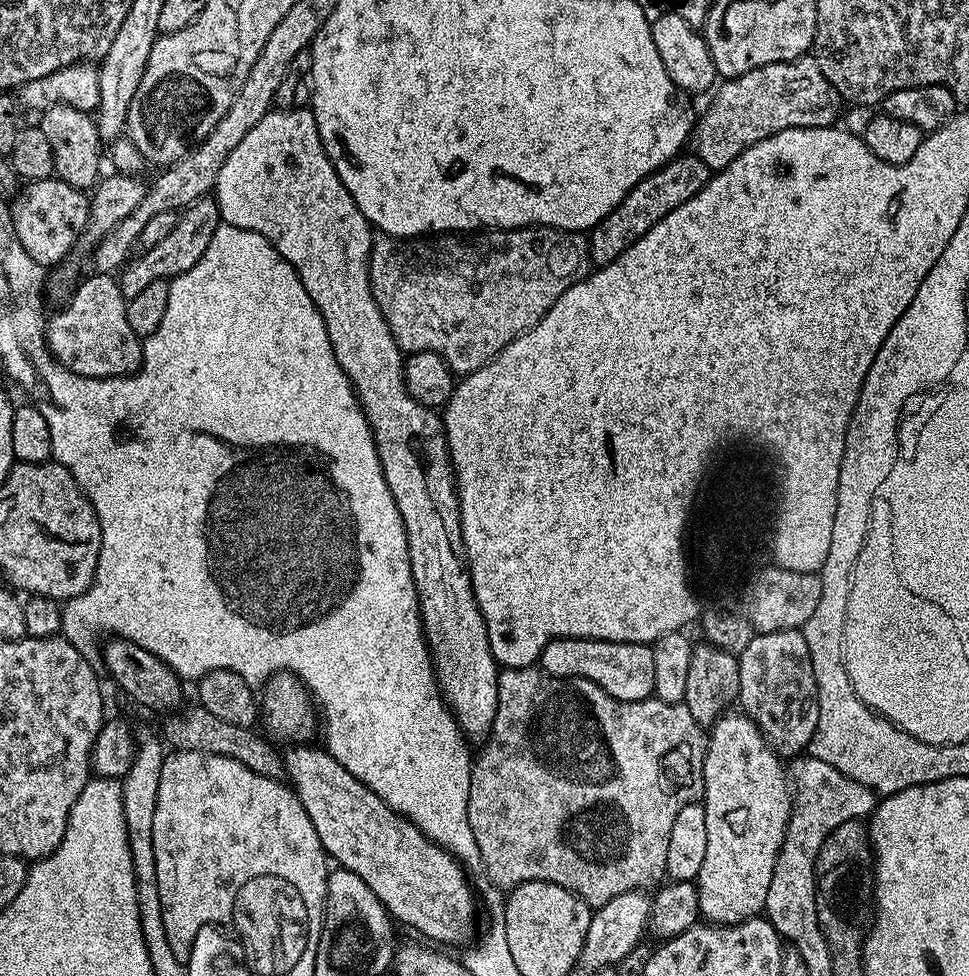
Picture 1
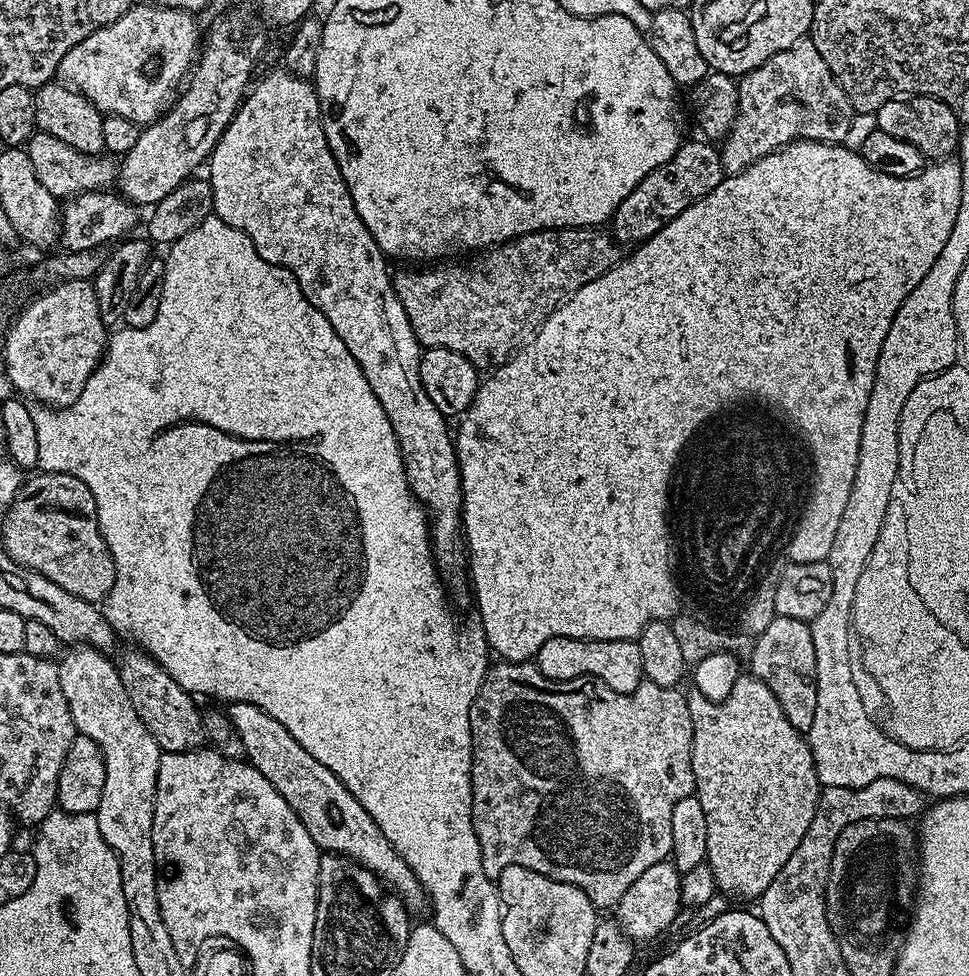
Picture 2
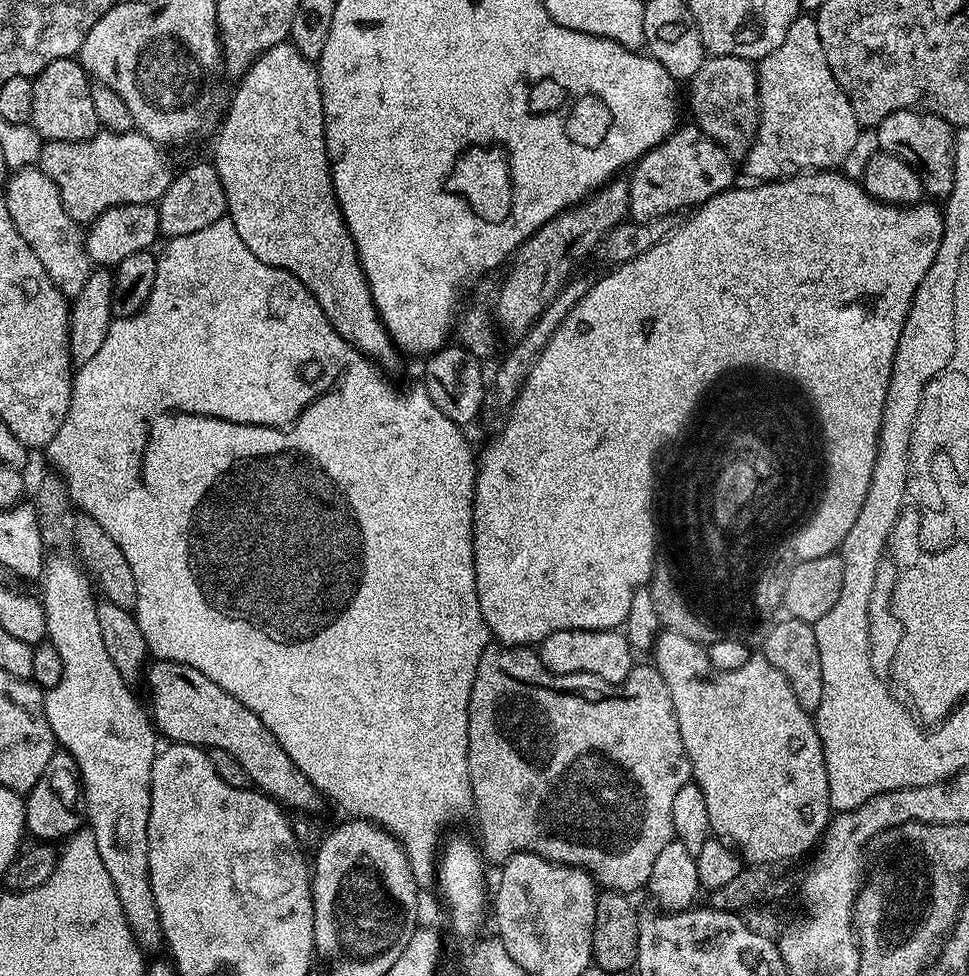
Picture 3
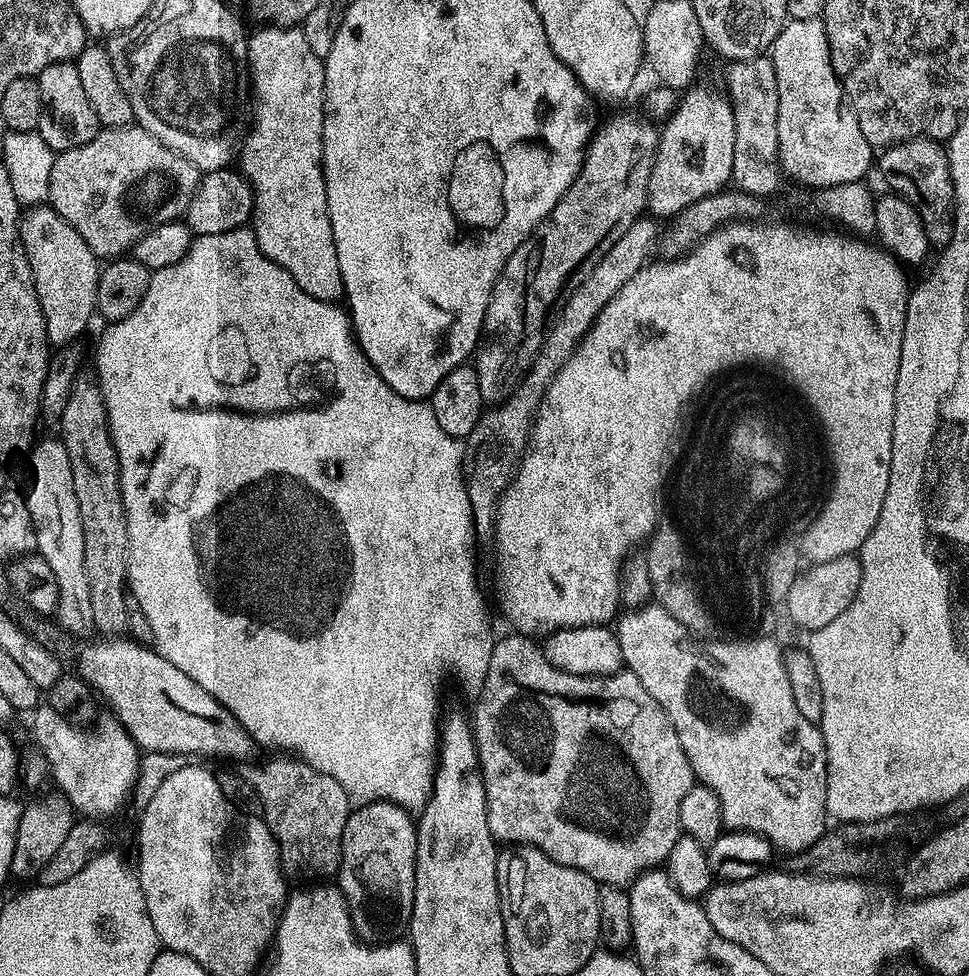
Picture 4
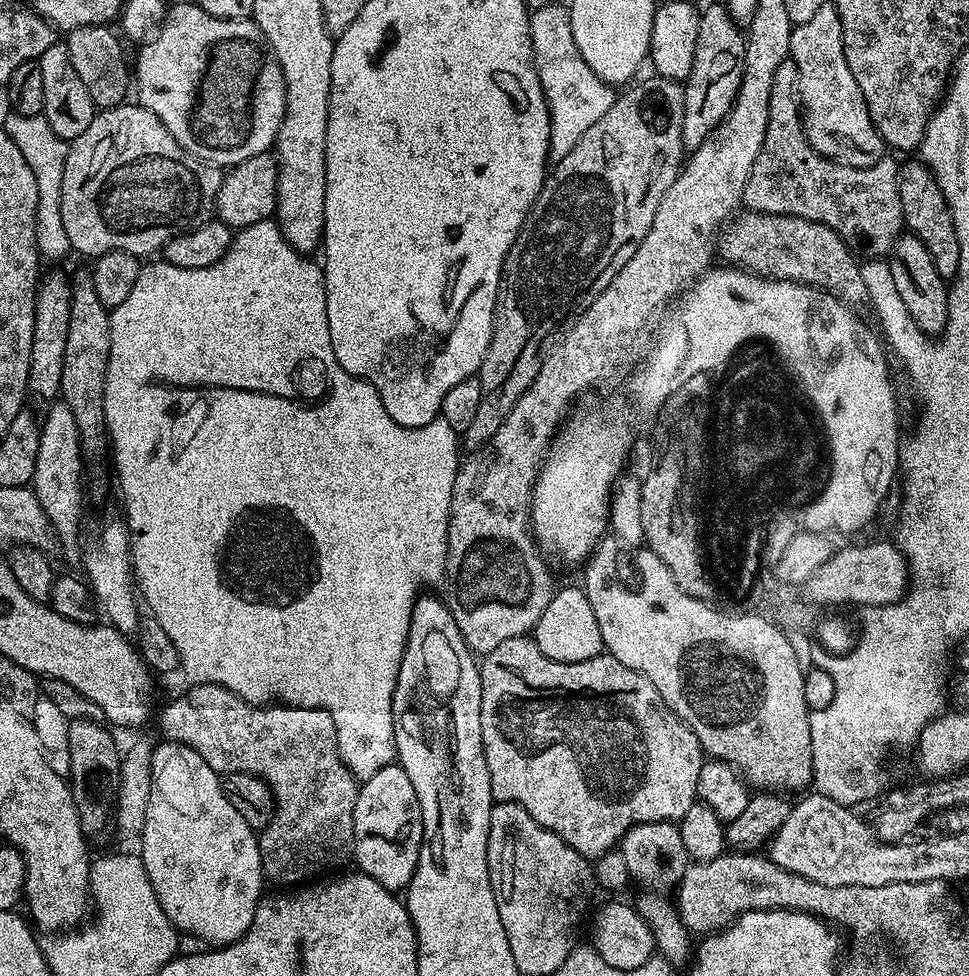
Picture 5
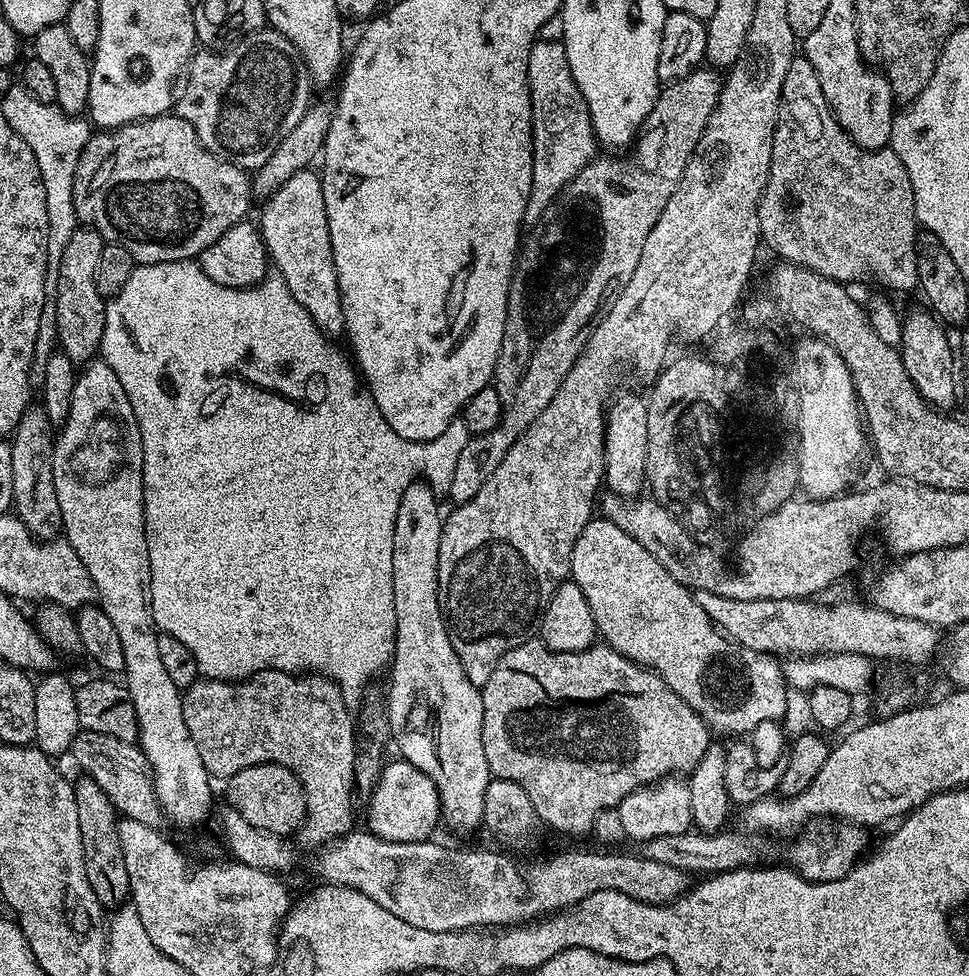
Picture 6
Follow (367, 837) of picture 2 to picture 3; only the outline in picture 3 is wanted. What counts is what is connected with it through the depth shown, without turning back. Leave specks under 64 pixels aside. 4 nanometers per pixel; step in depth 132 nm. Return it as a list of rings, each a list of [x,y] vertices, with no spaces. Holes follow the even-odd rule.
[[[156,660],[147,669],[146,680],[147,676],[148,692],[152,695],[150,719],[161,737],[169,736],[169,741],[194,744],[205,750],[226,750],[226,754],[234,754],[234,758],[242,762],[252,784],[277,804],[288,810],[297,808],[300,814],[319,810],[322,801],[320,789],[312,785],[310,778],[306,778],[294,762],[290,762],[290,754],[278,746],[278,738],[266,730],[262,718],[246,710],[238,698],[222,690],[222,686],[210,682],[206,674],[169,660]]]

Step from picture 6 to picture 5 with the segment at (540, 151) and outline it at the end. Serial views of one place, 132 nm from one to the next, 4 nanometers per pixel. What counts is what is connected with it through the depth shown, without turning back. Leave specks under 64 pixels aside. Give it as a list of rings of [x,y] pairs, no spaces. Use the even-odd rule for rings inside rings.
[[[544,4],[530,16],[530,34],[532,35],[532,53],[536,64],[536,73],[544,91],[550,114],[550,146],[548,155],[553,161],[566,158],[578,138],[610,110],[616,101],[617,93],[613,85],[607,84],[582,58],[574,42],[567,7],[560,4]]]

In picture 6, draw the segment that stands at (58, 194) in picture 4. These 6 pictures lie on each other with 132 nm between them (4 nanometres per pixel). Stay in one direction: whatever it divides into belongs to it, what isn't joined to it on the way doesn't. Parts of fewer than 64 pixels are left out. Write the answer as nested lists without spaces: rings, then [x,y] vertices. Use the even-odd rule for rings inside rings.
[[[179,114],[155,116],[149,120],[136,120],[132,124],[115,130],[97,131],[84,147],[84,153],[78,162],[78,174],[74,178],[74,210],[77,221],[83,227],[95,230],[105,242],[126,246],[126,250],[130,250],[130,254],[135,258],[137,264],[161,264],[175,260],[195,261],[204,253],[206,246],[214,246],[214,242],[218,242],[218,238],[222,238],[222,234],[226,234],[226,230],[230,230],[239,220],[243,220],[249,215],[248,207],[252,203],[254,203],[254,197],[251,175],[232,161],[223,160],[210,154],[210,150],[206,150],[202,146],[202,142],[198,142],[196,128],[190,126],[190,122],[183,120]]]

